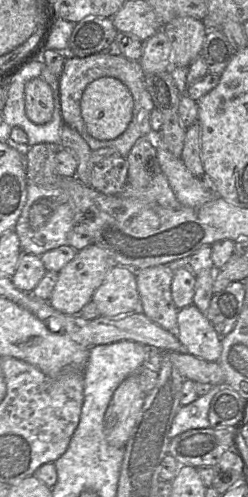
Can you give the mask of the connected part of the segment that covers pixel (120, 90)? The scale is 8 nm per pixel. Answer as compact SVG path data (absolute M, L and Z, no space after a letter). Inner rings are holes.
M101 77L85 88L81 98L81 115L87 132L97 140L113 140L128 127L133 115L133 97L125 84L114 77Z

